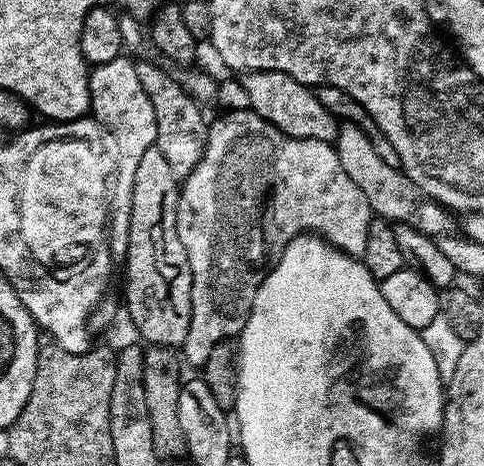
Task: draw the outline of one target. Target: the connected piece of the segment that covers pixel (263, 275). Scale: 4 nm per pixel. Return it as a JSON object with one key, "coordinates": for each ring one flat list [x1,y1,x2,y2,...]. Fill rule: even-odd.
{"coordinates":[[227,110,218,120,209,124,206,133,206,148,192,173,188,173,186,178,181,180,178,193,178,208,176,209,176,233,180,233,180,245,184,245,184,253,188,253,188,265,192,269,192,317,190,318,190,328,188,337,184,344,184,359,195,369,201,369,208,360,208,355,216,345,233,340,241,336,246,328,246,318,250,316,252,301,258,292,258,286,268,277,268,273,278,264,284,249,292,242,297,235,313,233,321,235,326,242,332,244,346,255,360,257,364,253,364,248,368,241,368,225,372,218,368,198,360,191,348,174,344,173,344,168,340,165,340,158,337,157,335,148,330,143,325,143,319,139,297,139,291,135,286,135,276,125,272,125,264,117,260,117,253,111]]}

